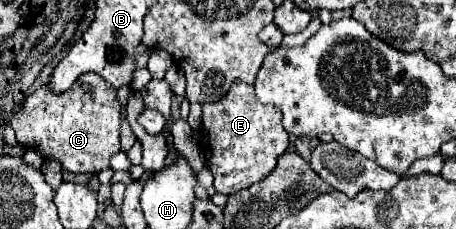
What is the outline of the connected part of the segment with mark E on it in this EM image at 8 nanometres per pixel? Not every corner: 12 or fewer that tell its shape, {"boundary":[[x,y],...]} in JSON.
{"boundary":[[235,81],[203,105],[199,145],[215,191],[273,171],[281,111]]}

